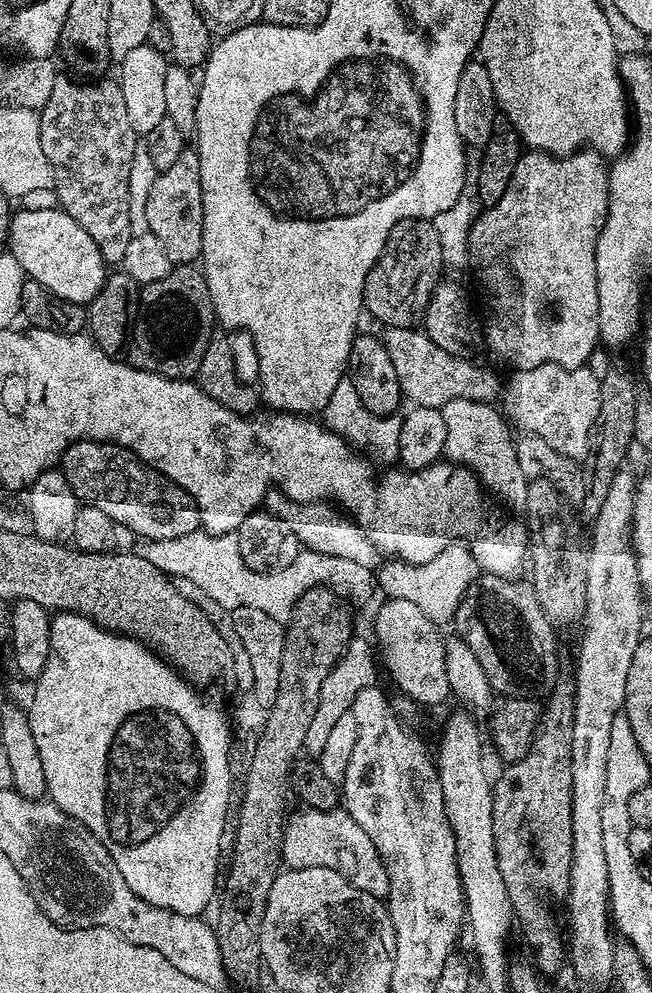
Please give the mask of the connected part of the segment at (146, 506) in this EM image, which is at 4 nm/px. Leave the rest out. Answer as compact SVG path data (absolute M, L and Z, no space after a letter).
M75 440L60 455L58 468L64 473L70 490L77 496L81 505L97 507L112 519L121 529L129 528L134 535L144 540L173 540L192 536L200 528L200 512L186 490L182 490L170 478L156 472L142 461L137 460L125 448L116 444L104 444L100 440Z

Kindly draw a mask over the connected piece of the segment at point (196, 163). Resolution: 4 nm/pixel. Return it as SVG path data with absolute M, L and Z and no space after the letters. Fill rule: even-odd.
M186 146L170 170L156 173L154 186L146 197L146 222L148 231L162 242L166 254L170 254L173 266L195 265L202 250L202 182L200 181L200 159L195 147Z

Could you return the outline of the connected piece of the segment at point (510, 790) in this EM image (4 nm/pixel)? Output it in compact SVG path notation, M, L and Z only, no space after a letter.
M561 679L543 701L542 715L539 717L530 750L521 760L509 763L505 767L508 769L500 777L495 777L492 786L492 821L498 870L502 874L502 882L506 882L518 928L520 924L525 942L536 955L535 967L541 973L556 972L566 964L566 952L565 949L564 952L562 950L560 932L556 929L555 918L551 916L552 908L548 905L548 899L551 896L567 897L572 873L572 739L575 705L573 681Z

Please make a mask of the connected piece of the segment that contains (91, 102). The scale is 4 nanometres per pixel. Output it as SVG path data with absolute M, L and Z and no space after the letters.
M58 78L54 82L54 90L50 90L50 99L44 108L39 109L38 115L42 154L46 154L46 162L52 167L52 182L59 207L70 214L70 218L74 218L74 222L78 222L78 226L90 234L90 238L94 238L94 246L98 246L105 265L116 266L123 261L126 246L134 235L128 217L128 195L130 166L134 162L138 137L130 126L130 118L126 118L126 101L122 99L119 83L115 79L104 79L76 82L80 84L67 88L64 80Z

